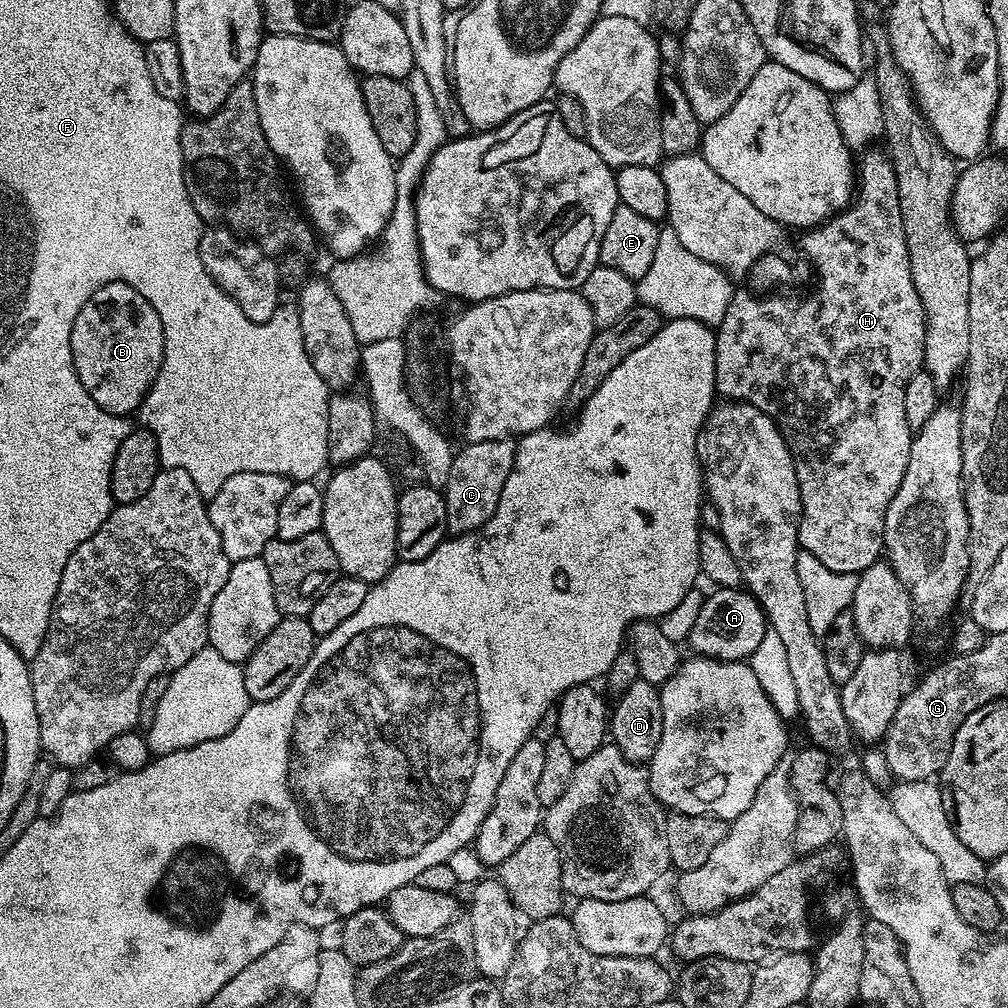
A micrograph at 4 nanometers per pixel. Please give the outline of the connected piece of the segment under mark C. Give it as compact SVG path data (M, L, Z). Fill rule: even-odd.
M487 440L486 442L465 443L464 449L452 458L449 478L442 491L446 502L446 526L452 536L465 536L476 532L498 510L498 498L502 498L502 486L510 478L514 466L516 440Z

